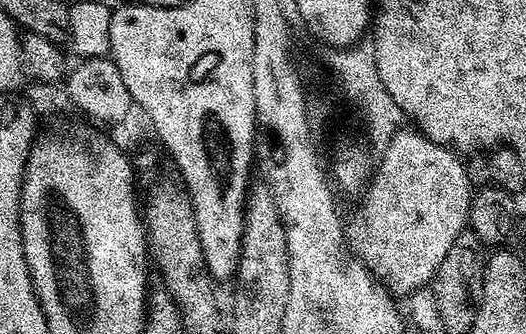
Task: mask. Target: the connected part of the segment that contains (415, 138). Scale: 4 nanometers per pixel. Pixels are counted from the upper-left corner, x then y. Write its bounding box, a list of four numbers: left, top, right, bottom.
[346,126,474,298]

